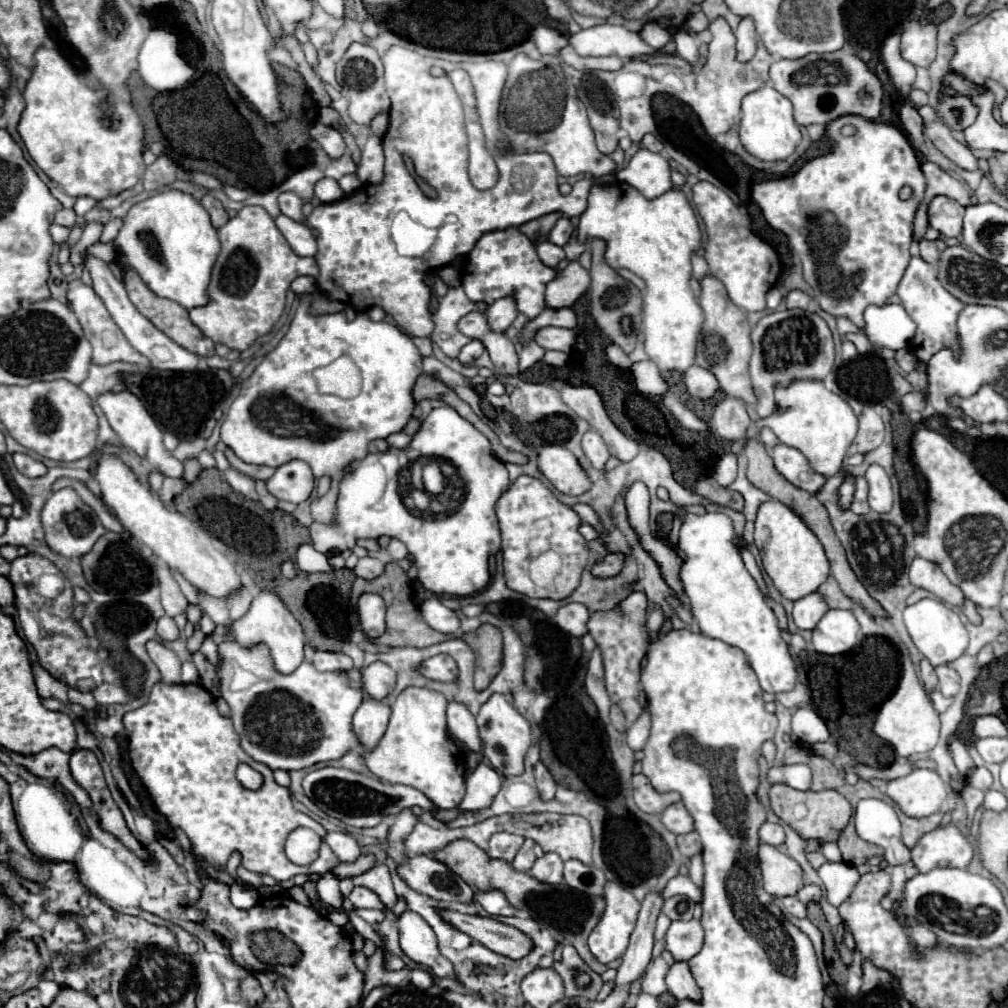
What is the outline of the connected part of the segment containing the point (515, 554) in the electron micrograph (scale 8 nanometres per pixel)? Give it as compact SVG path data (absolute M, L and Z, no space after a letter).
M520 476L510 484L510 490L496 504L496 514L502 530L506 584L530 598L568 598L588 560L586 542L578 532L580 516L558 502L542 480L530 476Z

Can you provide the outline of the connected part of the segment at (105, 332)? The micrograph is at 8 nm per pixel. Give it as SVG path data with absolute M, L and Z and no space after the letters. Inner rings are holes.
M74 280L68 284L68 302L70 302L70 308L74 310L74 314L78 316L82 328L84 328L84 334L86 338L90 340L92 344L92 362L98 364L98 366L108 366L112 362L134 362L134 364L140 364L140 366L148 366L148 358L138 354L130 342L126 342L122 330L118 328L118 324L112 320L112 316L108 314L102 298L98 298L98 294L94 294L94 288L92 286L86 286L82 280Z

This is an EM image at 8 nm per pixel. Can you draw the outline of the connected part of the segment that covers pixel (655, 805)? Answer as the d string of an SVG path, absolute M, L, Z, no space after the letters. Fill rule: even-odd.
M642 772L634 774L632 784L634 784L634 802L636 802L636 806L640 810L648 812L648 814L658 814L666 806L680 800L680 794L674 794L674 792L658 794L658 790L654 790L654 786L650 786L648 778Z

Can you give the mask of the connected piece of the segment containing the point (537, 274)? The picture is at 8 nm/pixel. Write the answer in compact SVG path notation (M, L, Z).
M518 228L494 230L484 234L476 242L474 250L468 254L468 266L462 276L462 288L472 302L484 302L484 304L492 304L498 298L512 296L516 300L518 312L526 314L528 318L534 318L546 308L544 302L546 284L554 280L554 276L564 269L568 262L566 259L558 268L550 268L540 262L536 246Z

